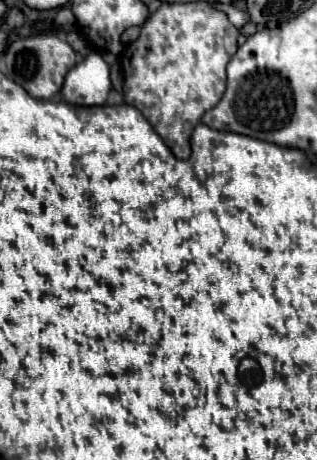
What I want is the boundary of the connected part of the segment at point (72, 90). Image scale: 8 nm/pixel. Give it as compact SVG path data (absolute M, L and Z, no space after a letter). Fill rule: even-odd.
M89 54L65 76L63 98L73 106L103 106L109 90L109 64L99 54Z

